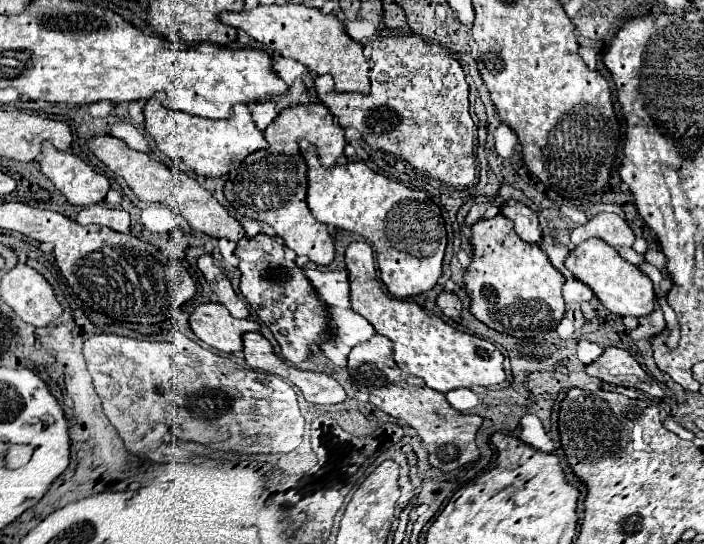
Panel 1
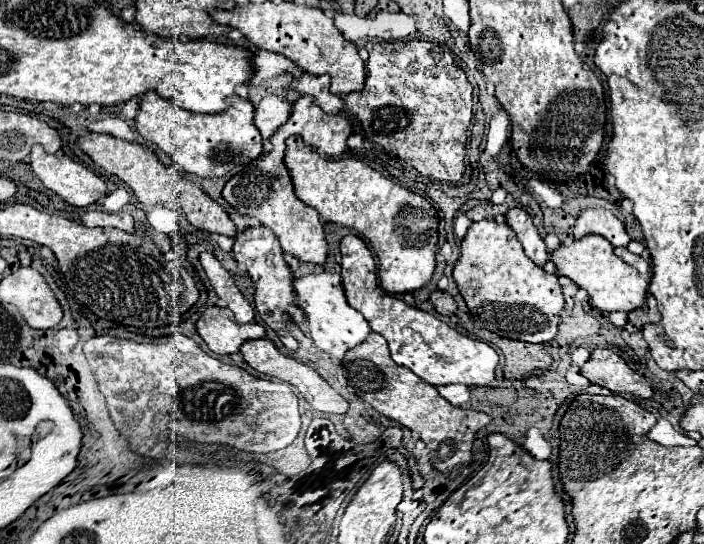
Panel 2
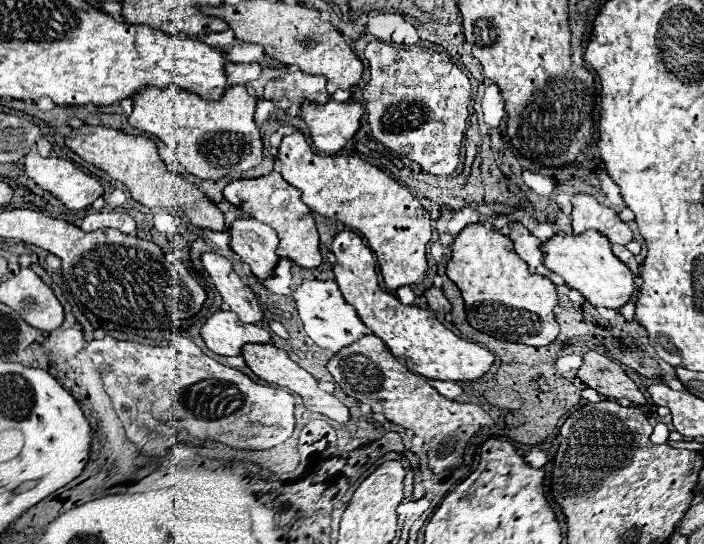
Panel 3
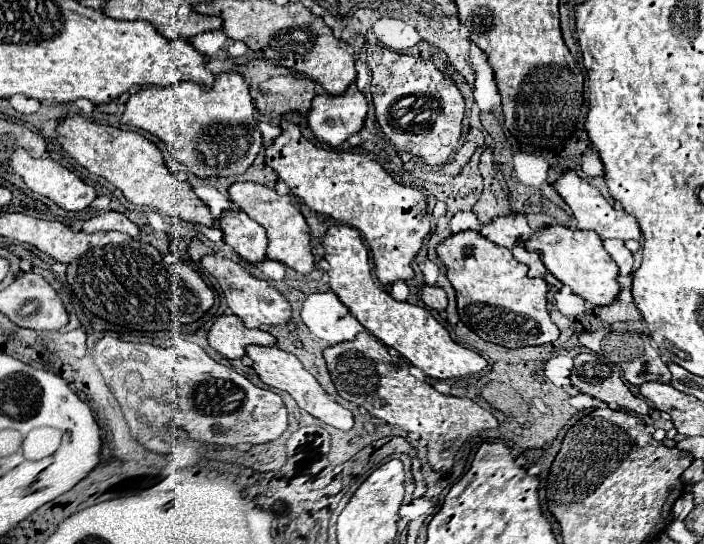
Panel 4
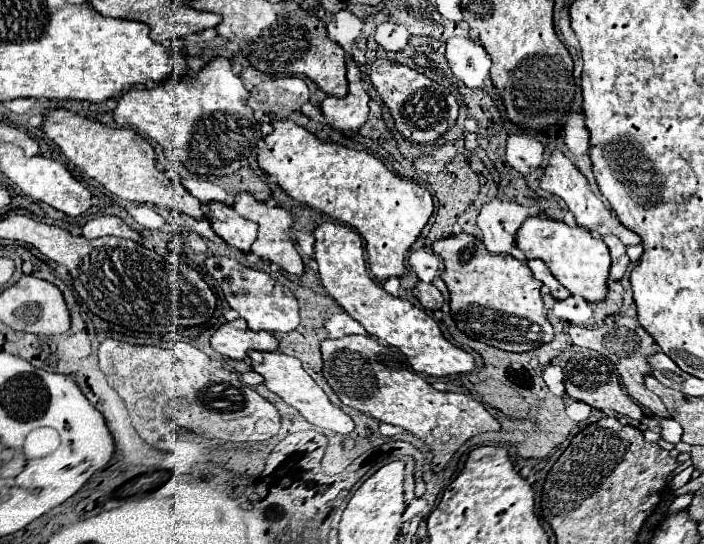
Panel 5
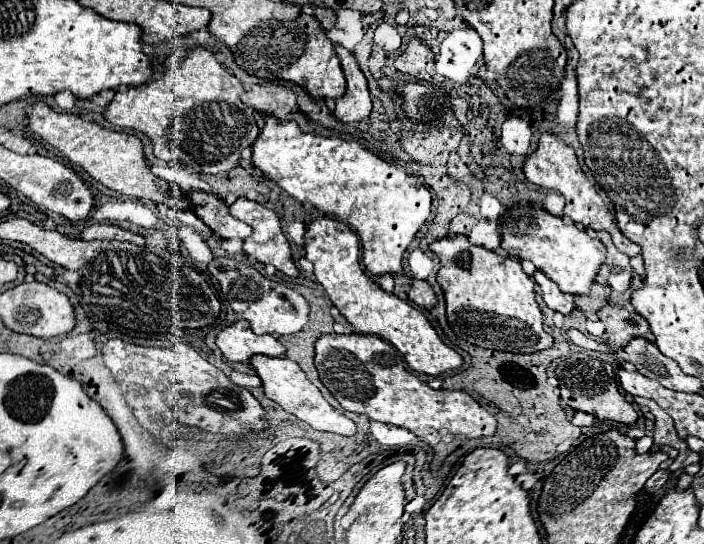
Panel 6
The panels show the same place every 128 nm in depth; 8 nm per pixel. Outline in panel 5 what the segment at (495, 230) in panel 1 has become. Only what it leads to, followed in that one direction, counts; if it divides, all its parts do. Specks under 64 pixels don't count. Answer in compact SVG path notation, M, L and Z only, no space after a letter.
M466 232L436 240L432 250L444 260L442 280L450 290L452 318L466 336L508 352L528 352L554 340L540 294L542 284L532 278L524 262L508 254L490 254L478 238Z

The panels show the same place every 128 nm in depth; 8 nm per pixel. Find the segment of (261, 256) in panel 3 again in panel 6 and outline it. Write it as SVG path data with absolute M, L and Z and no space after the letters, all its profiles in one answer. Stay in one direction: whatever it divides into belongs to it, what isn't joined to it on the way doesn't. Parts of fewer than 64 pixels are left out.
M190 192L188 194L194 214L204 220L206 226L212 228L212 232L220 238L248 238L252 234L252 228L240 220L236 220L222 198L208 194L208 192Z

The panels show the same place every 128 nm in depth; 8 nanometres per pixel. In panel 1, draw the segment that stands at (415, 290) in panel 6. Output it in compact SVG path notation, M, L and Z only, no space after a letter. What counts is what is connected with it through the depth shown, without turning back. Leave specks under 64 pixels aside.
M442 292L438 298L436 298L436 306L442 310L444 316L460 322L460 312L462 312L462 302L456 294L446 294Z

